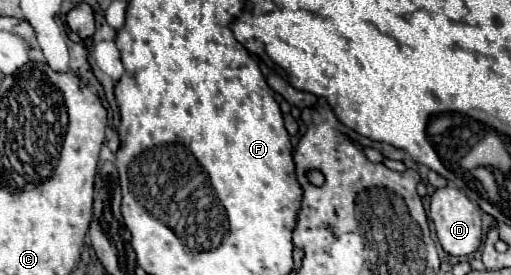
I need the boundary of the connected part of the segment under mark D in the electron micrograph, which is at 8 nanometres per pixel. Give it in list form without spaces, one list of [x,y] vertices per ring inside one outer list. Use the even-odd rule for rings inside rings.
[[[451,186],[437,188],[431,196],[429,214],[433,218],[437,238],[439,238],[441,246],[445,248],[445,252],[449,252],[453,256],[469,256],[479,248],[481,236],[483,236],[483,232],[481,232],[481,210],[479,210],[479,206],[475,206],[467,198],[465,192],[461,192],[459,188],[451,188]]]

